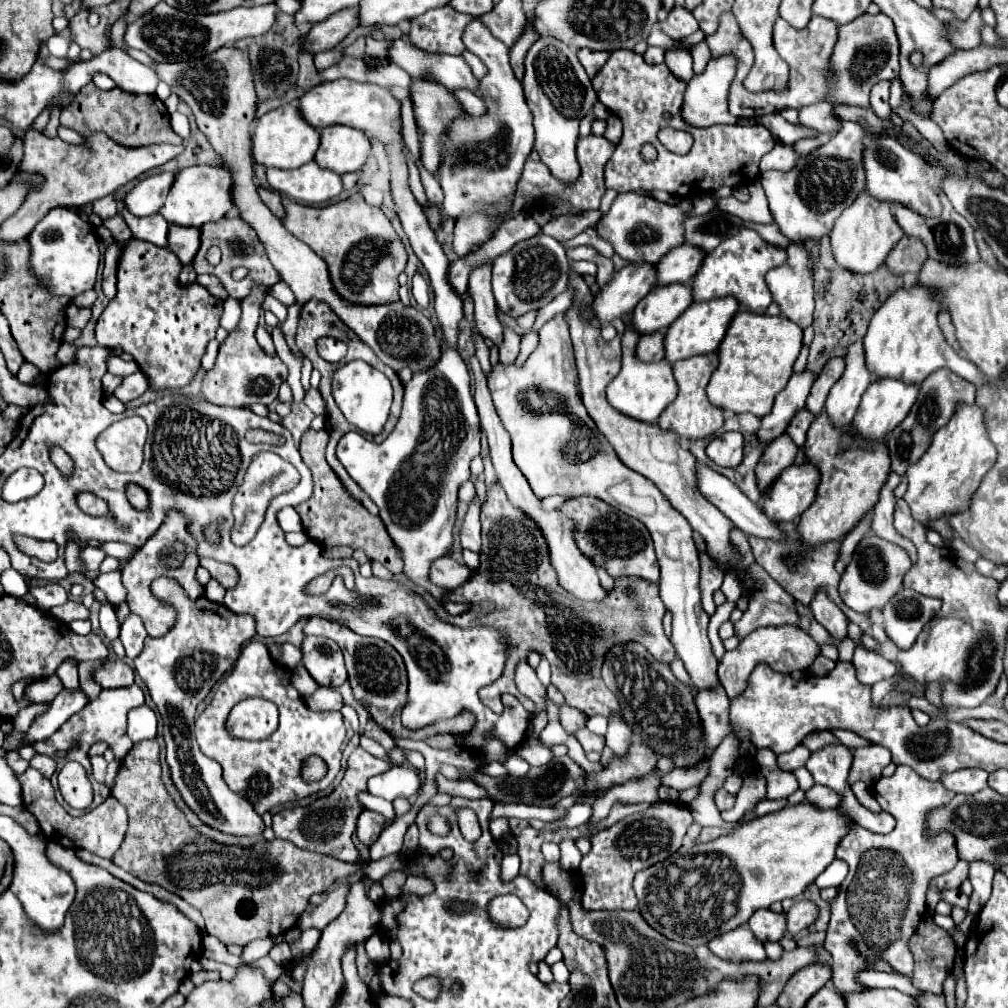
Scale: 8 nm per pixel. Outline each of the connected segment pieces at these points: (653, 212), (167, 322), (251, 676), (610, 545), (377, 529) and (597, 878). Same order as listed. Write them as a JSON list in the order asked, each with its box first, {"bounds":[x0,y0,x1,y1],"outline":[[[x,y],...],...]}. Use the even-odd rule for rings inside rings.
[{"bounds":[597,195,691,263],"outline":[[[617,195],[613,201],[609,213],[603,215],[603,219],[597,225],[597,233],[611,241],[615,247],[615,253],[619,253],[623,259],[631,263],[657,263],[665,253],[675,249],[683,243],[683,219],[685,211],[691,209],[691,203],[681,201],[679,205],[667,205],[659,203],[651,197],[643,195]]]},{"bounds":[97,239,223,389],"outline":[[[129,239],[119,243],[121,255],[117,263],[117,295],[97,321],[97,343],[103,347],[121,347],[131,353],[149,377],[151,389],[179,389],[193,381],[199,371],[201,357],[223,313],[223,299],[213,297],[203,285],[179,283],[181,261],[173,251],[153,243]]]},{"bounds":[195,643,345,815],"outline":[[[249,643],[233,671],[223,679],[213,701],[195,723],[195,735],[201,751],[215,759],[223,767],[223,779],[227,785],[255,807],[259,815],[271,811],[277,805],[299,801],[331,785],[341,769],[341,745],[345,741],[343,715],[339,711],[311,711],[299,691],[289,683],[289,669],[275,663],[263,643]],[[249,697],[261,697],[273,701],[279,707],[279,729],[263,741],[245,741],[229,735],[225,719],[227,705],[235,705]],[[309,757],[319,757],[327,765],[327,775],[319,781],[305,781],[301,765]]]},{"bounds":[559,495,659,583],"outline":[[[587,495],[569,499],[559,509],[561,509],[561,513],[575,519],[575,523],[577,523],[575,541],[577,541],[579,549],[595,565],[605,567],[611,577],[635,575],[635,577],[649,579],[653,583],[659,581],[659,563],[655,557],[653,541],[651,541],[647,527],[641,521],[637,521],[629,515],[623,515],[621,511],[613,509],[611,505],[607,505],[605,501],[601,501],[597,497],[587,497]]]},{"bounds":[295,429,403,573],"outline":[[[307,429],[301,437],[301,459],[309,467],[313,475],[313,495],[295,507],[295,511],[301,517],[303,531],[311,541],[321,543],[321,547],[341,547],[347,545],[351,549],[363,549],[371,561],[383,563],[391,573],[401,573],[403,563],[401,555],[397,555],[397,547],[393,547],[393,539],[389,539],[389,533],[385,531],[385,525],[377,515],[371,515],[353,495],[343,487],[335,471],[325,461],[325,449],[329,443],[329,433],[325,429],[315,431]]]},{"bounds":[581,801,693,911],"outline":[[[659,801],[653,803],[645,813],[629,815],[625,821],[613,825],[611,829],[599,831],[591,837],[591,851],[581,861],[583,879],[583,907],[587,911],[595,909],[637,909],[637,897],[633,891],[635,873],[647,869],[659,861],[665,861],[681,845],[687,827],[693,817],[683,803]],[[655,809],[655,811],[653,811]],[[655,813],[655,815],[653,815]]]}]

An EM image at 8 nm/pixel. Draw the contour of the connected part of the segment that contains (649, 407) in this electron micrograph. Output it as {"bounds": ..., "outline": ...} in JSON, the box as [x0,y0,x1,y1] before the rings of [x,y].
{"bounds":[607,317,677,423],"outline":[[[629,317],[623,319],[625,321],[625,333],[621,337],[621,349],[623,349],[623,361],[621,361],[621,371],[619,375],[609,383],[607,387],[607,399],[609,403],[639,421],[645,423],[657,423],[659,415],[665,411],[665,407],[677,397],[677,381],[673,377],[671,371],[671,363],[669,361],[659,361],[659,363],[643,363],[641,359],[637,359],[635,355],[635,347],[637,347],[637,331],[633,331],[633,327],[629,327]]]}

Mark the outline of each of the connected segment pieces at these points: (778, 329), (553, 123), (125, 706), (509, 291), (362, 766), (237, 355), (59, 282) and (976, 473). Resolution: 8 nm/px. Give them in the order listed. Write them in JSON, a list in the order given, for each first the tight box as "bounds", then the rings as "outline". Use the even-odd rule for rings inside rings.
[{"bounds":[707,311,803,417],"outline":[[[739,311],[719,347],[719,367],[713,371],[707,385],[707,397],[721,409],[733,413],[753,413],[757,417],[769,415],[775,395],[787,385],[793,375],[793,363],[801,351],[803,333],[797,323],[785,317],[755,315]]]},{"bounds":[523,39,597,185],"outline":[[[537,39],[525,57],[523,91],[533,113],[535,149],[541,161],[549,167],[555,179],[571,185],[581,173],[575,153],[579,139],[579,121],[597,103],[597,93],[593,91],[591,79],[577,59],[577,51],[555,39]]]},{"bounds":[33,683,145,817],"outline":[[[133,683],[133,685],[125,687],[125,689],[103,689],[95,701],[87,703],[77,715],[73,715],[69,721],[65,721],[59,731],[55,731],[49,739],[37,741],[37,743],[33,745],[33,747],[37,749],[37,753],[45,753],[45,755],[57,759],[57,771],[55,771],[55,775],[51,777],[51,783],[56,790],[57,801],[63,805],[64,809],[71,816],[80,817],[86,812],[84,810],[71,809],[71,807],[63,801],[63,797],[58,789],[57,779],[61,767],[63,767],[67,761],[75,759],[75,761],[79,761],[79,763],[87,769],[87,773],[91,775],[91,765],[89,765],[89,755],[87,755],[87,751],[89,751],[89,747],[91,747],[95,741],[107,741],[109,747],[111,747],[113,753],[115,753],[115,759],[121,761],[121,759],[129,753],[129,749],[133,747],[131,741],[129,741],[129,737],[127,737],[127,731],[125,731],[127,713],[129,713],[133,707],[139,707],[139,705],[143,705],[143,703],[145,703],[145,695],[143,695],[143,689],[141,689],[137,683]],[[73,741],[81,741],[81,749],[75,749],[75,751],[73,751],[73,749],[71,749],[71,747],[73,747]],[[59,751],[63,751],[65,755],[63,755],[63,757],[57,757]]]},{"bounds":[493,233,569,317],"outline":[[[543,233],[513,245],[507,253],[493,261],[493,297],[499,311],[511,317],[519,317],[547,305],[553,297],[567,289],[567,279],[569,259],[563,245]]]},{"bounds":[273,747,407,863],"outline":[[[357,747],[347,761],[347,769],[345,769],[345,777],[339,783],[339,787],[335,791],[331,791],[325,797],[319,797],[317,801],[313,801],[307,807],[295,807],[295,809],[283,809],[279,813],[273,815],[273,833],[279,839],[287,839],[291,843],[295,843],[301,849],[307,851],[317,851],[317,853],[325,853],[329,857],[353,863],[359,853],[351,841],[353,837],[353,829],[357,825],[357,817],[361,815],[361,811],[365,811],[363,803],[359,801],[359,793],[367,791],[367,781],[373,775],[381,775],[385,771],[389,771],[393,765],[405,765],[407,759],[403,755],[403,751],[399,747],[393,747],[389,753],[389,759],[377,759],[371,753],[367,753],[365,749]]]},{"bounds":[203,287,287,407],"outline":[[[253,287],[253,293],[241,301],[243,315],[237,331],[229,333],[227,341],[219,347],[219,355],[215,361],[215,367],[205,375],[203,379],[203,397],[213,405],[229,405],[229,407],[243,407],[247,403],[263,403],[271,405],[277,399],[279,385],[287,381],[287,365],[277,355],[267,355],[257,339],[255,329],[261,315],[261,303],[265,299],[267,291],[265,287]]]},{"bounds":[29,209,99,297],"outline":[[[53,209],[43,217],[29,233],[31,243],[31,265],[39,281],[53,291],[53,295],[77,297],[79,293],[93,289],[99,269],[99,239],[95,229],[85,223],[75,211]]]},{"bounds":[903,403,997,525],"outline":[[[959,403],[951,421],[933,435],[933,443],[927,449],[927,453],[915,465],[909,467],[907,471],[909,489],[903,499],[911,507],[913,517],[923,525],[941,515],[965,511],[983,475],[993,467],[997,451],[987,437],[983,421],[985,413],[977,403],[973,405]]]}]

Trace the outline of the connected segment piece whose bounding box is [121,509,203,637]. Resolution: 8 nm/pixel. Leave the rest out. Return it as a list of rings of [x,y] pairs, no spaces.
[[[171,509],[167,513],[167,519],[159,527],[159,531],[137,551],[137,555],[123,565],[123,587],[127,589],[127,605],[131,613],[139,615],[145,623],[145,629],[149,637],[161,637],[167,635],[169,629],[175,623],[177,613],[173,609],[165,609],[165,605],[151,593],[151,581],[157,577],[171,577],[181,583],[181,587],[191,595],[191,599],[197,599],[203,591],[199,581],[195,579],[195,569],[199,567],[199,557],[197,557],[197,547],[195,547],[195,537],[189,533],[189,519],[177,511]]]

